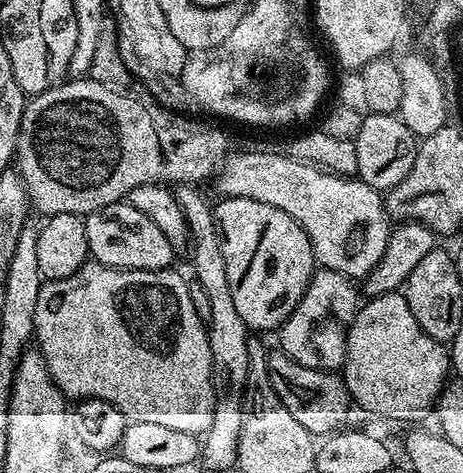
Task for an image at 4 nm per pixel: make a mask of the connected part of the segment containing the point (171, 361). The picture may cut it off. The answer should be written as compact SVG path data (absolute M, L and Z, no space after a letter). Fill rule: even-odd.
M87 262L83 264L81 270L68 278L48 280L43 283L40 298L36 298L33 339L36 341L37 351L42 353L50 376L58 383L58 388L63 396L74 402L103 400L114 404L116 410L123 412L127 421L130 422L152 422L159 426L169 426L171 430L184 430L193 436L205 434L210 429L214 414L212 350L208 346L206 324L194 312L192 298L188 294L187 277L184 278L180 273L174 271L173 267L160 270L128 270L127 268L113 268L97 262Z

